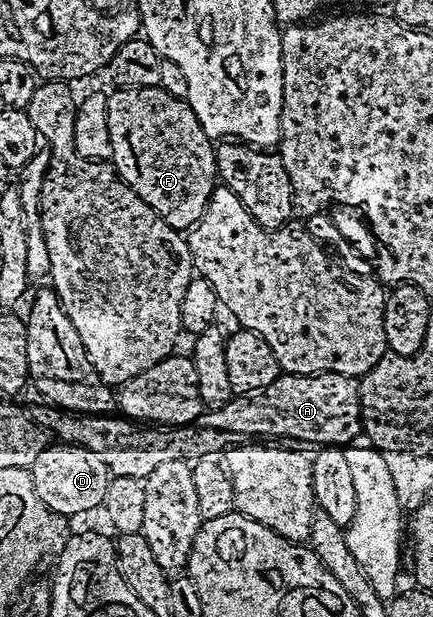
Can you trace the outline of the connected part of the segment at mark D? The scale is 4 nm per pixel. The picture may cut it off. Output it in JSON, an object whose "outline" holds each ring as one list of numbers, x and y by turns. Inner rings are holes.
{"outline":[[51,444,33,460,29,467,33,488,37,496,51,509,52,514,87,514,90,510,99,510,107,495,107,485,112,475,105,460,97,456,97,452,89,452,84,446,70,444]]}

